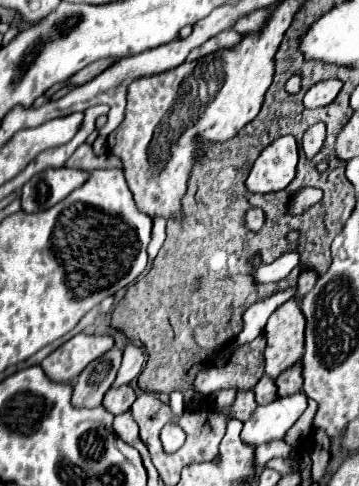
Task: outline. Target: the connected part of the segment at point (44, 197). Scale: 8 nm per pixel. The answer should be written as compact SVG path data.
M47 168L35 174L23 188L21 188L21 208L23 212L41 212L63 198L67 198L75 188L85 184L87 172L73 170L73 168Z

